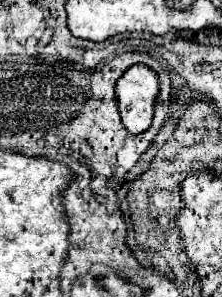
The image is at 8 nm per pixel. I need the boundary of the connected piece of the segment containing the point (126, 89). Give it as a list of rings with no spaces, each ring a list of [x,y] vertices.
[[[132,65],[116,83],[116,97],[122,123],[132,135],[144,133],[152,125],[160,83],[154,69],[146,65]]]

